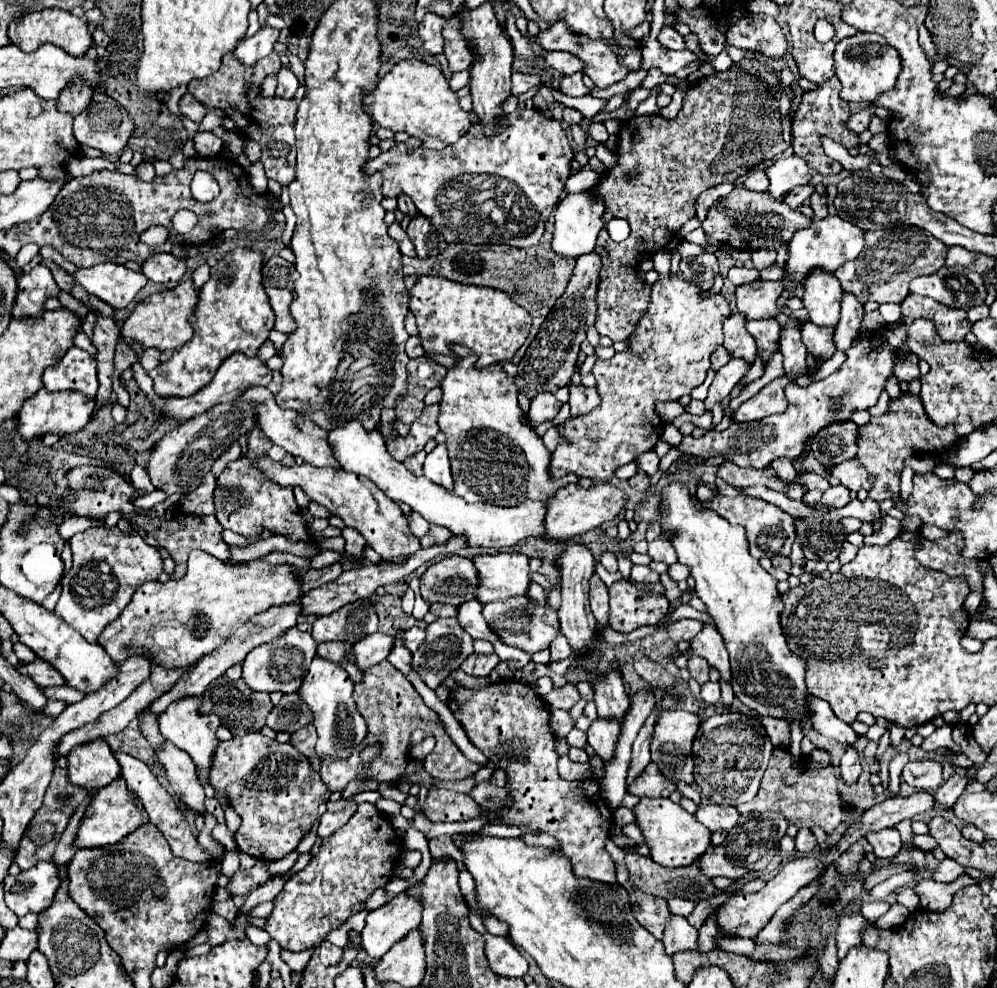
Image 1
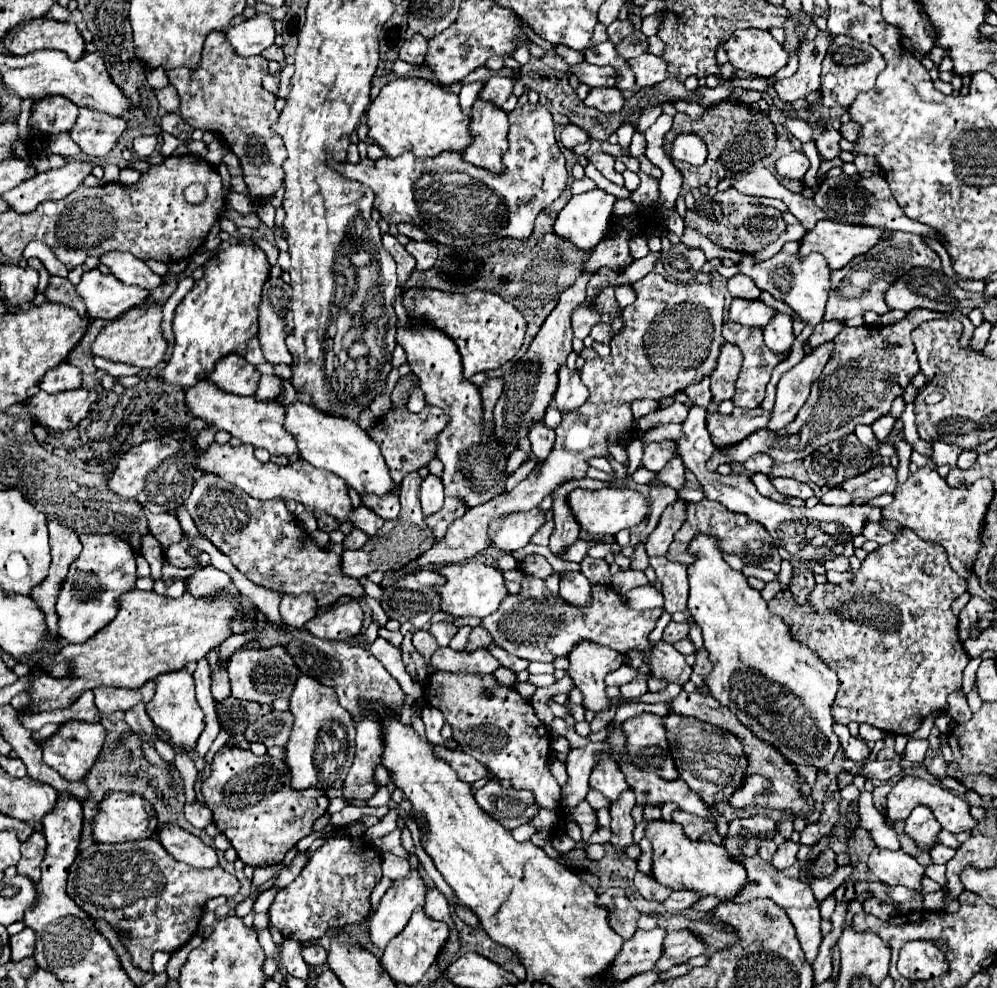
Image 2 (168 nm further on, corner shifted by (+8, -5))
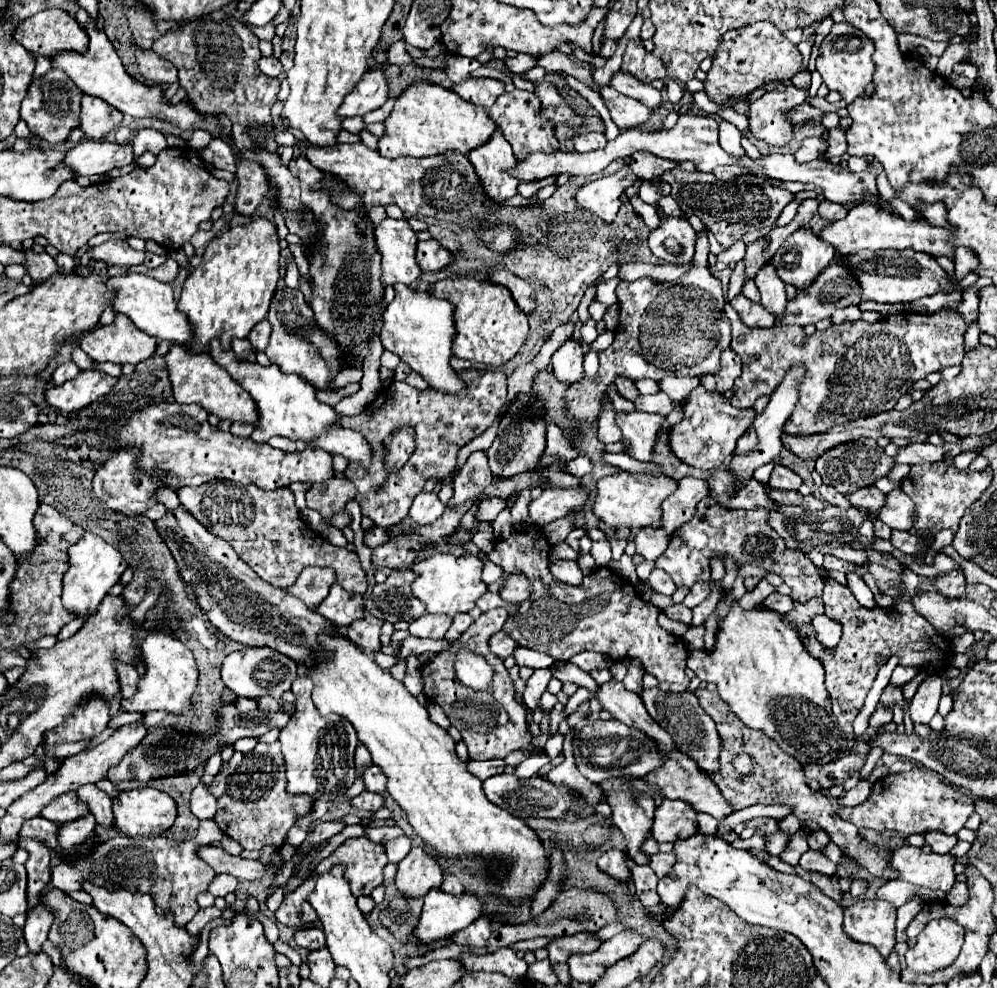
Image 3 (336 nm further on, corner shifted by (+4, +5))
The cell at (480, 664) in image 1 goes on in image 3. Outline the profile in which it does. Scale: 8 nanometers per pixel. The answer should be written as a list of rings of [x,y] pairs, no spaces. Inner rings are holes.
[[[497,632],[493,634],[491,642],[489,642],[489,650],[499,656],[499,658],[507,658],[513,654],[513,650],[517,648],[517,642],[513,638],[509,638],[505,632]]]

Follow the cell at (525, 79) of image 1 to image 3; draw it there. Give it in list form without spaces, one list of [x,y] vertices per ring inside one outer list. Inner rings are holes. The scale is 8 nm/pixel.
[[[471,78],[467,82],[453,84],[451,90],[455,90],[467,102],[475,102],[479,106],[491,108],[495,100],[505,92],[505,84],[495,78]]]

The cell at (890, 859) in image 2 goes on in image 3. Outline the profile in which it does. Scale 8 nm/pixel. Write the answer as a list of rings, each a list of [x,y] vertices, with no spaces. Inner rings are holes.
[[[903,844],[901,848],[893,850],[889,858],[889,866],[897,872],[899,880],[943,892],[947,892],[955,882],[953,864],[955,856],[951,854],[925,854],[921,848],[909,844]]]

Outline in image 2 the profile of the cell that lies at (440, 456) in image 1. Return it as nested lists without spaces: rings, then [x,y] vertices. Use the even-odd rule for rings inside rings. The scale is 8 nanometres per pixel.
[[[429,474],[423,482],[421,482],[421,490],[419,490],[419,502],[421,502],[421,510],[423,516],[431,516],[435,512],[439,512],[443,508],[443,482],[439,478],[435,478],[433,474]]]

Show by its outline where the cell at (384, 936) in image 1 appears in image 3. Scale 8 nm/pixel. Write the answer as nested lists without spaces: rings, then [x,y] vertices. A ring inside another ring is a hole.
[[[413,848],[401,862],[395,876],[395,886],[401,896],[423,898],[429,890],[439,888],[443,882],[441,864],[435,856],[421,848]]]

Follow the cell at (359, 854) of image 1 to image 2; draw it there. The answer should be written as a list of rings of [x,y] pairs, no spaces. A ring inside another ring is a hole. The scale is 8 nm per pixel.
[[[347,836],[331,838],[319,850],[315,850],[303,872],[275,896],[269,908],[269,920],[285,938],[313,942],[325,932],[361,922],[369,914],[369,896],[379,880],[379,850],[375,850],[371,844],[357,848]]]

